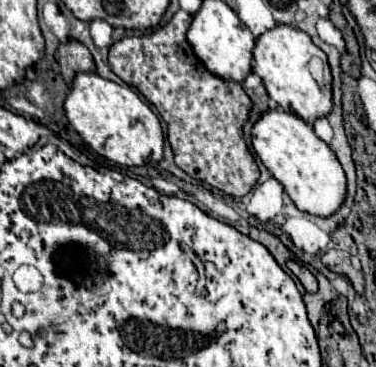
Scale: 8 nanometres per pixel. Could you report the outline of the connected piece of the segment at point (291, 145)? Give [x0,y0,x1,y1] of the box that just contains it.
[252,108,346,216]

